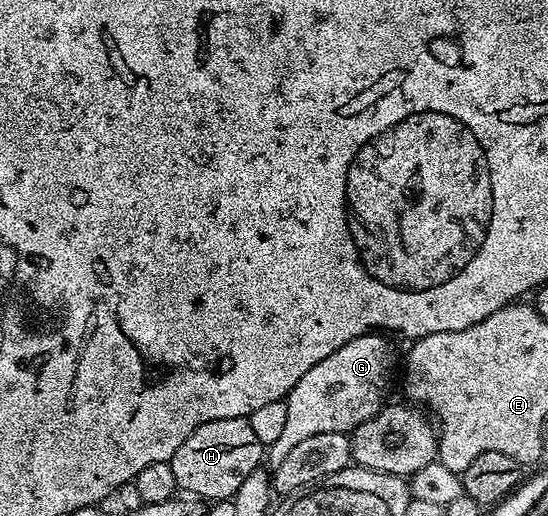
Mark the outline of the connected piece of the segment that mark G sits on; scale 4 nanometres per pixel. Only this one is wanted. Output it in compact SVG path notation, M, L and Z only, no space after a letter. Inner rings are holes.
M364 333L321 359L295 383L285 399L286 421L279 439L267 447L266 466L279 468L297 443L312 435L350 433L384 408L384 397L395 367L395 351L382 334Z

